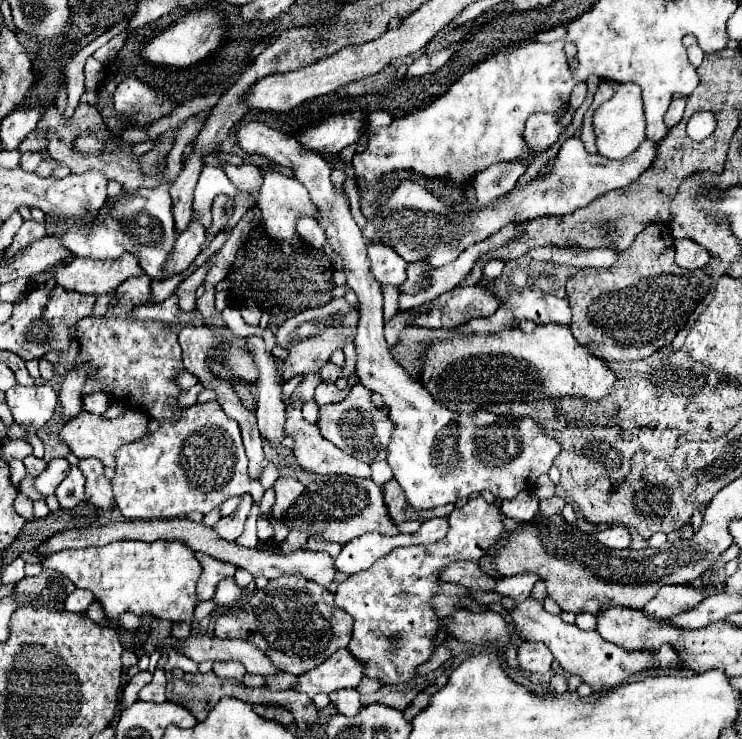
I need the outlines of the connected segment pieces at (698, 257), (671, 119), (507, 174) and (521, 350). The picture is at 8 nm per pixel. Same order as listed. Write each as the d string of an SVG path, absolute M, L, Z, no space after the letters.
M681 239L675 243L675 263L685 269L703 269L709 263L711 255L705 247L695 241Z
M685 97L673 99L673 103L669 105L669 109L667 109L667 113L665 113L665 125L667 125L667 127L677 125L677 123L681 121L681 117L683 117L683 109L685 109Z
M497 163L487 167L473 179L477 201L481 205L487 205L507 195L515 187L517 179L525 173L525 169L527 165L521 165L521 163Z
M537 325L537 329L533 333L525 333L523 329L505 329L501 333L487 333L487 335L473 335L473 337L461 337L461 339L453 339L453 341L439 341L429 349L427 355L427 363L423 367L421 373L421 383L425 389L429 389L429 393L443 405L447 405L451 411L457 413L473 413L481 407L487 407L491 403L513 403L513 401L541 401L541 399L557 399L557 397L583 397L587 401L601 401L605 395L609 395L611 387L615 385L617 377L615 373L607 367L607 361L603 361L601 357L593 355L585 345L579 345L577 339L573 337L569 327L561 327L561 325Z

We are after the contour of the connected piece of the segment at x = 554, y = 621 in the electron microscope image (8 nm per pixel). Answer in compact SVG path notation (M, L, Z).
M531 597L525 599L523 603L517 603L517 607L511 611L511 617L513 617L513 623L519 629L523 629L523 639L545 643L551 649L551 653L555 655L555 659L561 663L561 667L567 673L581 677L581 681L587 683L593 689L593 693L601 693L601 691L619 687L631 675L641 673L645 669L681 669L681 659L677 659L677 651L673 651L673 647L669 647L669 645L659 647L657 653L625 651L623 647L601 639L601 635L597 631L581 631L577 625L563 623L559 615L547 613L543 609L543 605Z

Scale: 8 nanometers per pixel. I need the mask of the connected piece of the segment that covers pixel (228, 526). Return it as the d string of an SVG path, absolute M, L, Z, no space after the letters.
M245 495L243 501L239 503L237 511L235 511L233 515L229 515L229 517L219 519L213 529L215 529L225 541L235 541L235 539L243 533L243 525L245 525L245 519L247 519L247 515L249 515L251 503L253 503L251 495Z

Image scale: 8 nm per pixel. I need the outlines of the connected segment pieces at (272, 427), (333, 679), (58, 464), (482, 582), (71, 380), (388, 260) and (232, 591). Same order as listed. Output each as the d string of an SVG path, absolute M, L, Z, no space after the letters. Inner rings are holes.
M249 335L247 339L247 351L253 355L253 363L259 369L259 379L255 383L257 387L257 423L259 431L267 441L279 443L285 427L285 405L281 401L281 383L277 379L275 369L275 357L265 349L265 341L261 335Z
M339 649L319 667L299 675L291 689L305 693L313 699L317 693L333 693L337 689L357 687L361 679L363 679L363 665L355 661L347 649Z
M53 459L49 461L49 467L35 479L35 487L41 495L49 497L55 493L57 485L67 477L69 473L69 461L67 459Z
M453 561L449 563L443 571L441 571L441 581L449 581L449 583L459 583L465 585L467 589L473 591L493 591L499 579L489 577L485 571L481 571L481 567L477 563L471 561Z
M79 367L79 369L73 369L61 389L59 389L59 399L61 399L61 419L67 423L67 419L71 417L77 417L77 413L81 411L81 405L79 405L79 399L83 397L83 385L85 385L85 379L87 373Z
M369 243L367 245L369 259L371 259L371 271L377 279L377 283L383 285L393 285L399 287L405 281L405 259L397 255L393 247L379 245L379 243Z
M225 577L217 585L217 593L215 593L213 601L223 607L229 607L229 605L235 605L245 595L245 591L247 591L247 587L239 587L235 577Z

